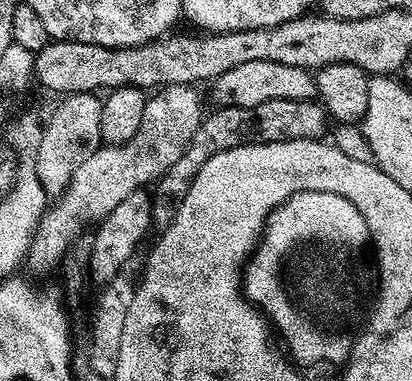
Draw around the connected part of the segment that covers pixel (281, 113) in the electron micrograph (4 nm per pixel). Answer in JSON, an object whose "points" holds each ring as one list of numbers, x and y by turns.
{"points":[[276,98,272,102,260,102,260,106,241,108,240,106,218,106,215,112,207,111,202,117,196,134,192,134,192,142,184,154,180,154,180,162,172,166,169,175,193,178,216,154,224,150,232,150,245,144,271,144,285,140,320,140,327,135,328,117,326,107,317,99,289,100]]}

